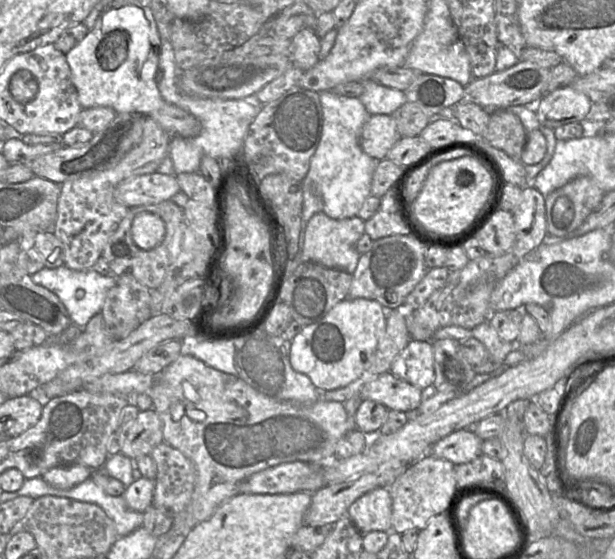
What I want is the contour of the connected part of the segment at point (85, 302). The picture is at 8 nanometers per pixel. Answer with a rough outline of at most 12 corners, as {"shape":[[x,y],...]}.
{"shape":[[44,267],[32,280],[58,296],[72,324],[101,312],[117,277]]}

